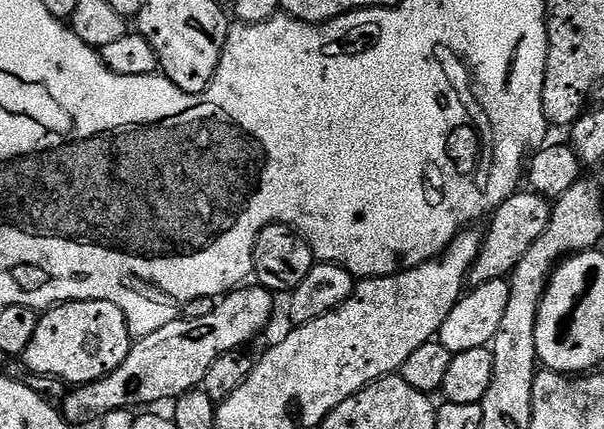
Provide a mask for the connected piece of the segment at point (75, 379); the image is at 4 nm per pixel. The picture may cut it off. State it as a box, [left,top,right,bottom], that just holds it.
[23,301,134,387]

